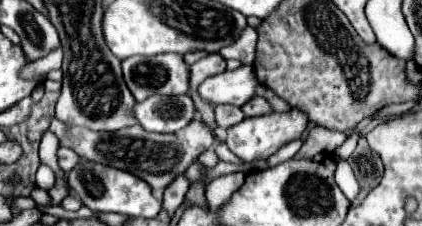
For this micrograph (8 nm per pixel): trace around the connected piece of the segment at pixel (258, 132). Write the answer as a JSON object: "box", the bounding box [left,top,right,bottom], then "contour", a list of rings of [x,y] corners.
{"box":[227,109,307,161],"contour":[[[293,109],[291,113],[273,113],[273,115],[263,115],[263,117],[247,117],[241,123],[233,125],[227,129],[227,147],[243,161],[257,161],[257,159],[267,159],[271,157],[279,147],[283,147],[285,143],[299,139],[301,133],[307,127],[307,117]]]}

